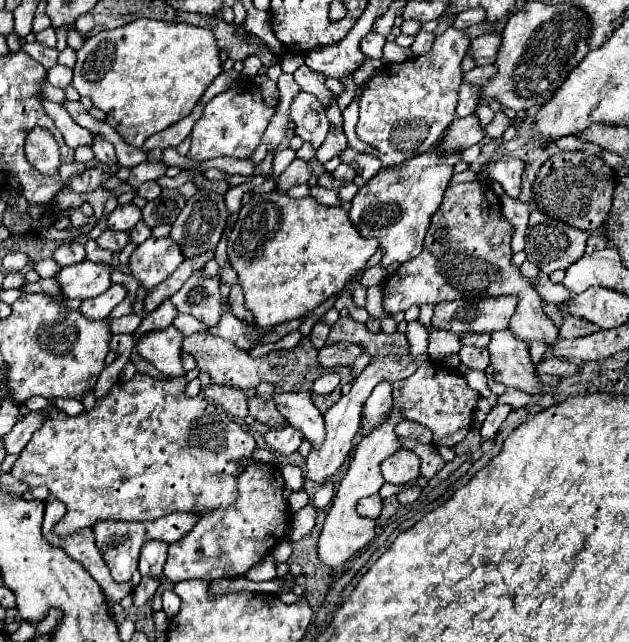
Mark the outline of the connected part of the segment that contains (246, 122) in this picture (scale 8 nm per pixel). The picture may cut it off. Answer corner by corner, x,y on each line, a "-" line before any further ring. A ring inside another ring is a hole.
246,81
236,89
224,91
206,103
200,119
194,123
194,129
190,133
192,149
188,157
196,161
206,161
212,157
250,157
258,147
260,137
272,115
274,109
262,101
256,83

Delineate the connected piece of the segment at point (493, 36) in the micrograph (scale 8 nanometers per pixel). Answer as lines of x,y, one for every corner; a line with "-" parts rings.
488,33
470,43
470,53
476,65
492,65
500,49
500,33

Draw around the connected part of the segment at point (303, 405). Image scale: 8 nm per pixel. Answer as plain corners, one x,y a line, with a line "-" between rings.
276,393
274,403
288,423
304,433
312,447
318,447
320,441
324,441
324,419
318,413
318,407
312,403
310,393

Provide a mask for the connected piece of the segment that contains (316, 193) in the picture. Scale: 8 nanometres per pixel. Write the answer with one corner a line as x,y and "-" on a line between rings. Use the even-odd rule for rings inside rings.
316,185
316,187
310,187
310,195
322,205
340,205
338,193
334,189
324,189
324,187

